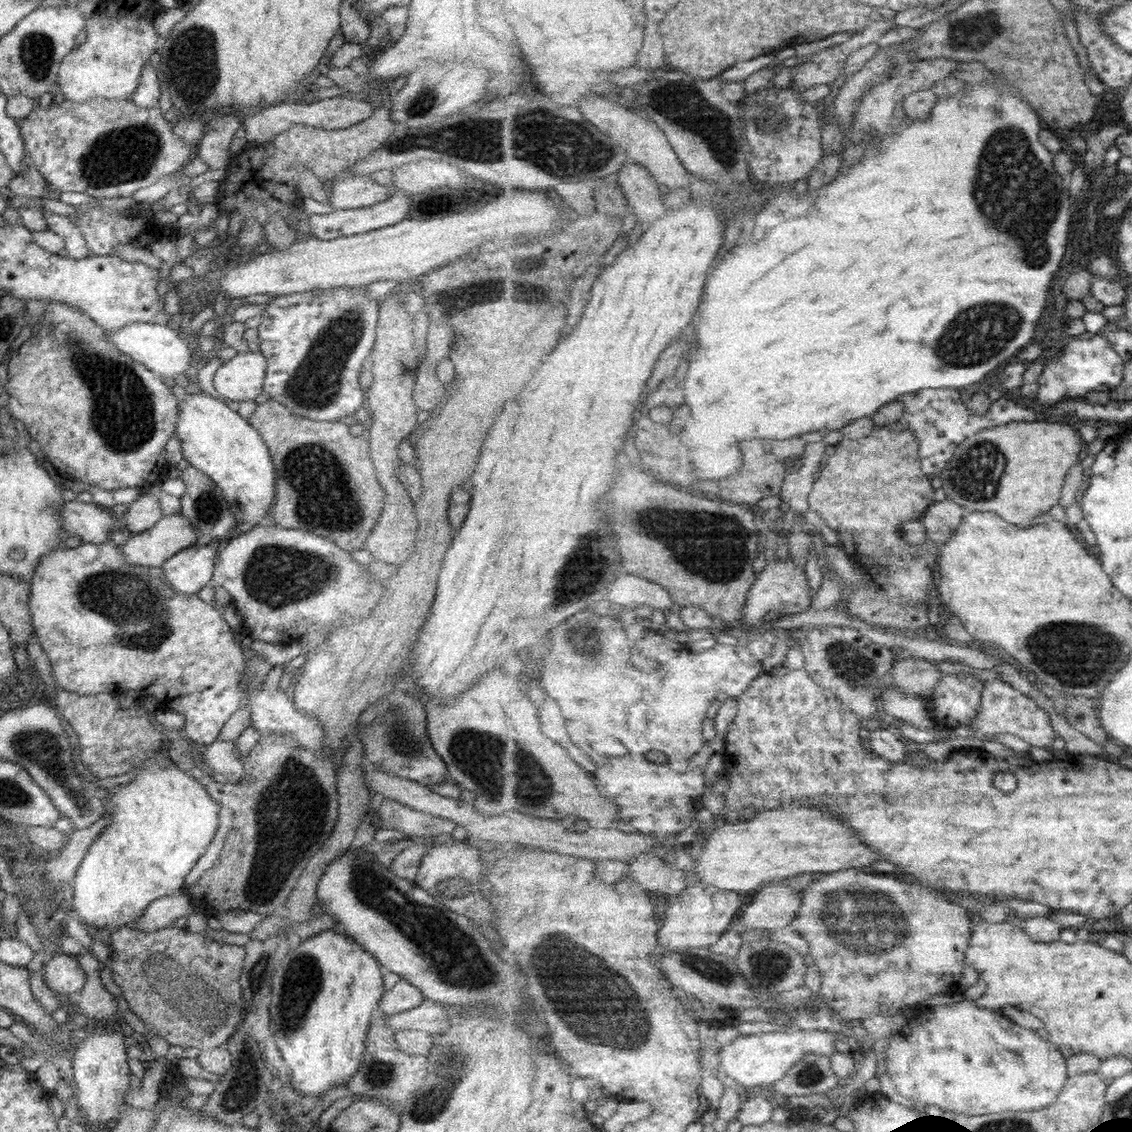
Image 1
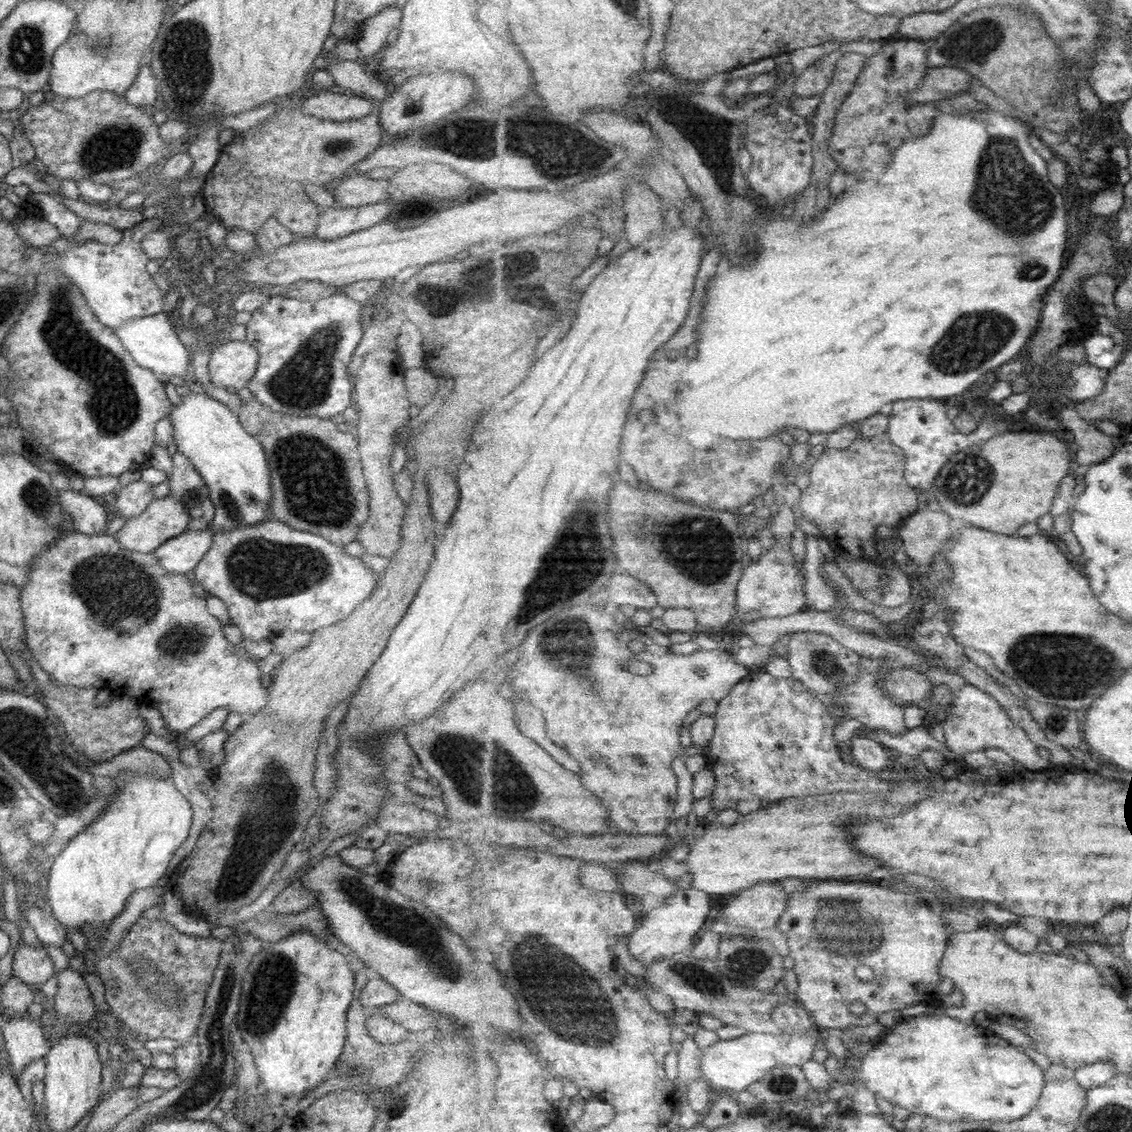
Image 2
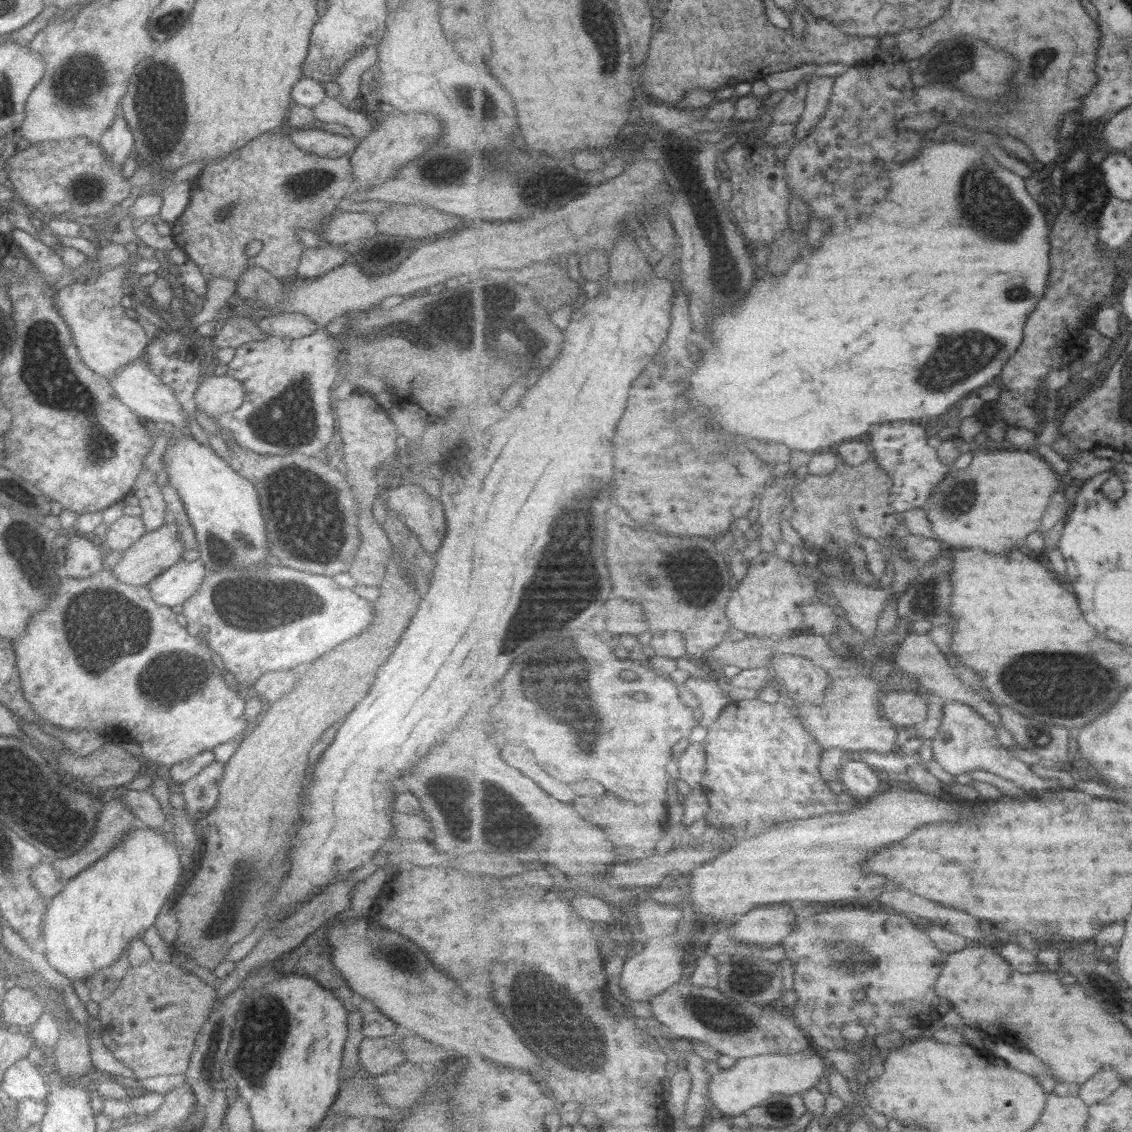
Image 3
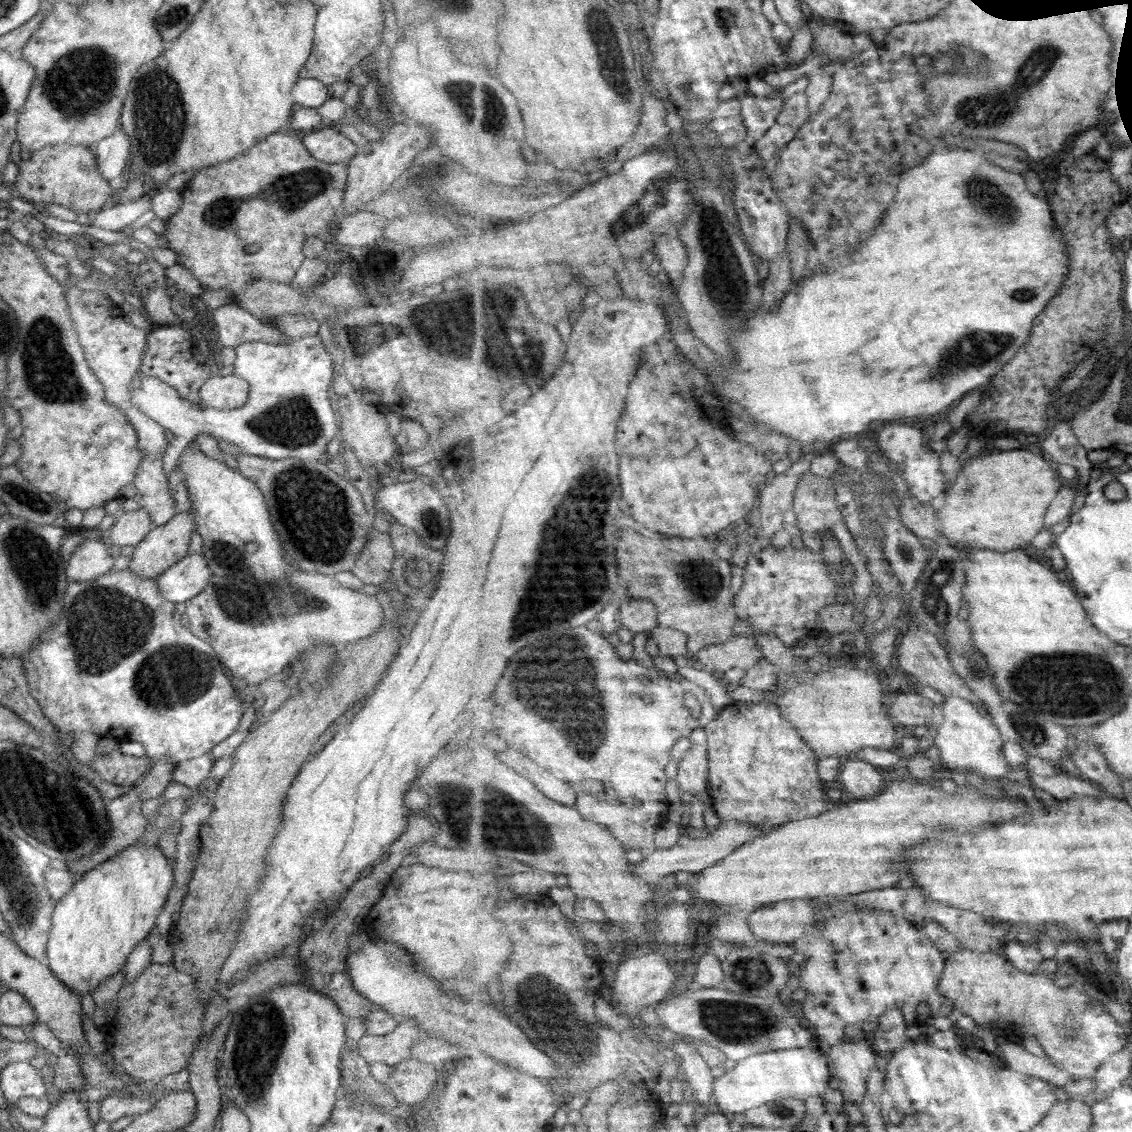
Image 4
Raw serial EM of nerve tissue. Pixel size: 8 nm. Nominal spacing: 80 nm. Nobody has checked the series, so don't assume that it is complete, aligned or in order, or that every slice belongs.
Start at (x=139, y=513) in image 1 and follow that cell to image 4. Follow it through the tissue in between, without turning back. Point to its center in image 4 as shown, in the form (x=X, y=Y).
(x=129, y=530)

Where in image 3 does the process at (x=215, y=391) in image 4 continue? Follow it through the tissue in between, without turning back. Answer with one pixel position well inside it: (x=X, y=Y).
(x=217, y=395)

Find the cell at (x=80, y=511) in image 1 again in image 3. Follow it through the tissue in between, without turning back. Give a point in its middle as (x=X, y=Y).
(x=82, y=558)

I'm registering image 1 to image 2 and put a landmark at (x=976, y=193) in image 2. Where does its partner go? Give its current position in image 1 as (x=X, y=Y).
(x=984, y=183)

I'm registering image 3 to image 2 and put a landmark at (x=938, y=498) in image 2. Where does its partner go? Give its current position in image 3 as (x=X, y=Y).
(x=922, y=520)

